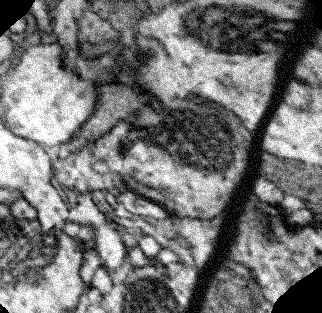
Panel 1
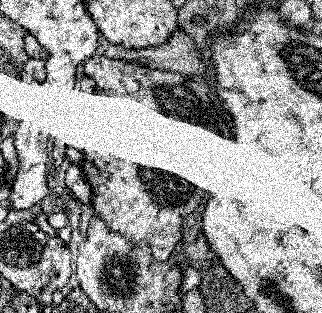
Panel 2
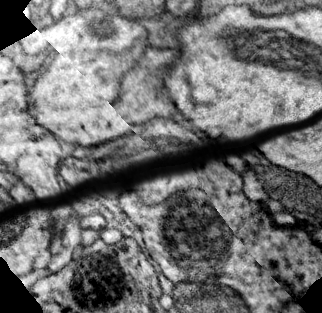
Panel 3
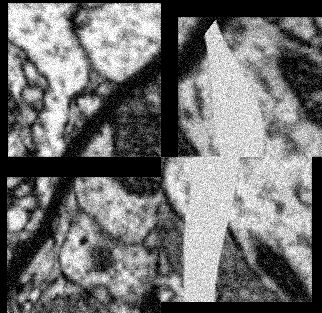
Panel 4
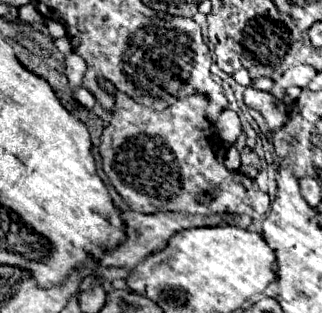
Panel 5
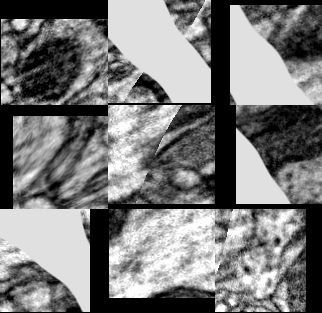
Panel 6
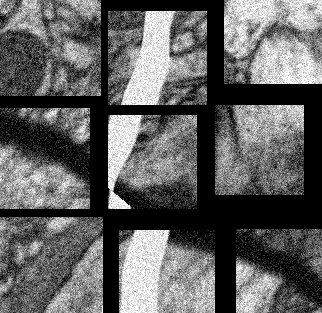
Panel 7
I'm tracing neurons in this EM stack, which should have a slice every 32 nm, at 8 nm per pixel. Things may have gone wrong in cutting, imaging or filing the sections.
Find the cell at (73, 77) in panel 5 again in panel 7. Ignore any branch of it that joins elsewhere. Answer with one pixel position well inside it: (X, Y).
(64, 221)

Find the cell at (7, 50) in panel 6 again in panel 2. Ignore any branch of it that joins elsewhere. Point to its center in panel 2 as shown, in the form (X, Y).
(16, 217)

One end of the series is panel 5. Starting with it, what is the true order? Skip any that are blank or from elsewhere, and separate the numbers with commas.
5, 3, 7, 1, 2, 4, 6

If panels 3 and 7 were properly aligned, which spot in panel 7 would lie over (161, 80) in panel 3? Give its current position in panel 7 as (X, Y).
(276, 238)

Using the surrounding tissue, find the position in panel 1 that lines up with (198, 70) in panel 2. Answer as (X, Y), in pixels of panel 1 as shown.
(132, 103)

